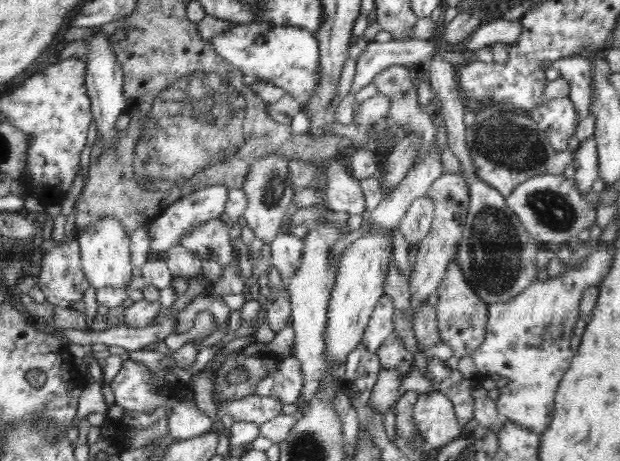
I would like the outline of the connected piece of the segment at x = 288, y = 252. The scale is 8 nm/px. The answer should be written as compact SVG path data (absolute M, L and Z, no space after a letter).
M281 231L271 241L271 265L280 272L282 280L286 283L288 283L296 271L303 249L302 238L298 238L285 231Z

